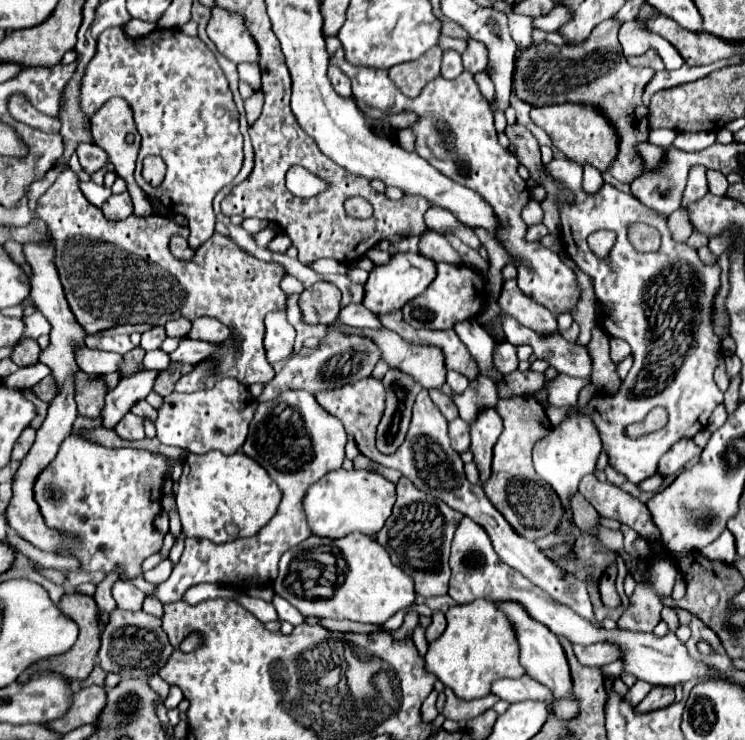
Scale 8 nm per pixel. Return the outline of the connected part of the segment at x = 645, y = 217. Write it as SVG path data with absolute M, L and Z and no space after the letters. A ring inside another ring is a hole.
M553 160L543 168L543 172L547 176L551 176L551 180L555 180L563 190L565 190L565 182L567 182L567 188L573 192L575 202L561 206L561 210L559 210L561 240L565 242L565 250L571 256L571 260L579 266L579 270L593 278L595 298L603 306L603 316L605 316L603 324L605 324L607 336L621 338L621 340L637 340L637 348L633 346L633 350L631 350L633 368L631 368L629 376L623 380L621 390L611 398L593 398L589 402L589 406L583 408L583 412L587 412L593 418L593 422L601 434L601 440L603 440L603 450L609 454L611 466L617 472L621 472L623 476L627 476L629 482L639 484L641 480L655 474L659 458L677 440L693 438L701 428L705 428L711 412L723 402L723 392L713 382L713 372L719 364L717 354L721 348L721 338L713 332L713 304L715 304L717 290L721 286L721 280L719 280L721 268L719 268L719 264L703 266L701 258L697 256L697 250L689 248L685 242L675 242L671 238L671 232L667 228L667 216L647 208L645 204L635 200L633 194L619 192L611 184L603 184L603 188L595 196L585 194L581 190L583 168L579 164L569 162L569 160ZM633 222L649 224L661 232L661 246L657 252L643 254L631 246L631 242L627 238L627 230L629 230L629 224L633 224ZM597 230L613 230L617 234L615 246L611 248L607 260L601 260L595 254L591 254L591 248L587 244L587 236ZM655 406L661 406L669 412L669 422L665 424L665 428L639 436L639 438L629 438L625 428L633 422L641 422L647 416L647 412L653 410Z

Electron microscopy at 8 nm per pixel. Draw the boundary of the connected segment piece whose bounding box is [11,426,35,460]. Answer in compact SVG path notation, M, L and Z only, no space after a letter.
M29 426L29 428L25 428L25 430L23 430L23 434L19 436L19 440L17 440L15 448L13 448L11 460L23 460L23 458L25 458L25 454L29 452L29 448L31 448L31 444L33 444L33 442L35 442L35 430Z

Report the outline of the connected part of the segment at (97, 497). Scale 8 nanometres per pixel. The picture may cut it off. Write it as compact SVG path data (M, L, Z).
M79 416L73 424L73 432L63 440L57 458L51 462L47 470L43 470L35 482L35 502L41 508L41 514L49 528L61 532L61 546L57 554L73 556L79 560L81 570L101 570L113 572L121 570L121 580L133 580L141 576L141 564L147 556L157 554L163 546L163 534L159 534L153 526L155 516L161 512L161 488L163 476L167 470L167 458L161 454L151 454L147 450L135 448L103 448L91 444L79 436L83 428L101 426L101 420L87 420Z

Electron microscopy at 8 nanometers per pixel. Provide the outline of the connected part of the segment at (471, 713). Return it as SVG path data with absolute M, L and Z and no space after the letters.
M445 688L445 694L447 694L447 702L445 702L443 716L451 718L451 720L471 720L471 718L483 714L485 710L489 710L499 700L495 694L483 696L479 700L459 700L451 692L451 688Z

